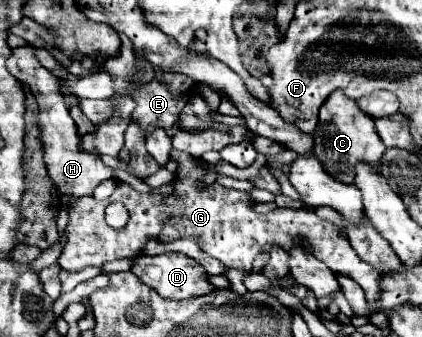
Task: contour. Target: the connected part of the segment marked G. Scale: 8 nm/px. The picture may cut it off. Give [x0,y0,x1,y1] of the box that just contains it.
[59,150,379,302]

